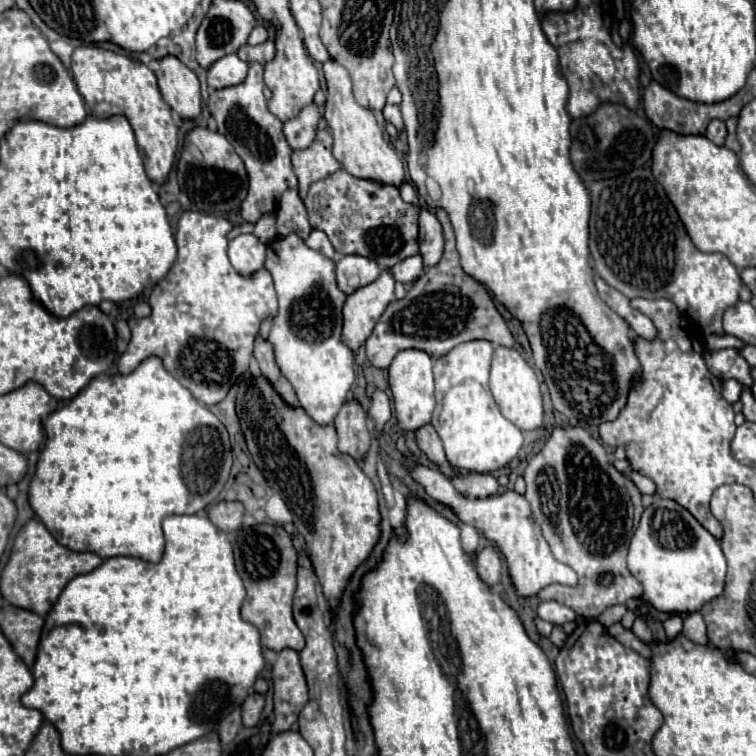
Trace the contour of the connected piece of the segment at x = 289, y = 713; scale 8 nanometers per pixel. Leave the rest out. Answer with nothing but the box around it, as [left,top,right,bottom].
[273,649,307,735]

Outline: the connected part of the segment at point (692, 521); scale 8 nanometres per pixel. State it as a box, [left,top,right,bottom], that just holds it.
[627,497,727,615]

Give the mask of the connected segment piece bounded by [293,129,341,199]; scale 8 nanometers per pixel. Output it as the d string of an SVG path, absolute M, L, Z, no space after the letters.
M329 129L317 131L315 141L307 149L293 151L293 169L299 179L299 197L305 199L307 189L311 183L321 181L335 173L341 165L339 161L331 155L331 133Z

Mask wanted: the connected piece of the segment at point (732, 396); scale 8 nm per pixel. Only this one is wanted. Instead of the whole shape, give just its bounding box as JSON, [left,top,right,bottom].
[722,379,743,403]

